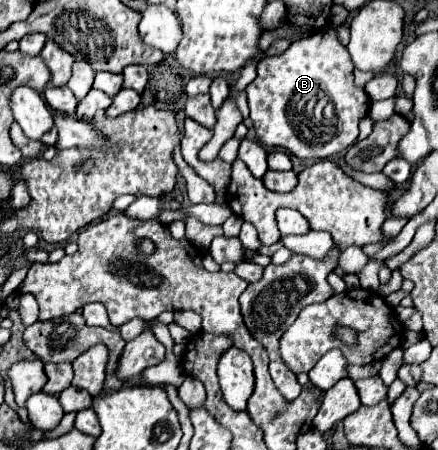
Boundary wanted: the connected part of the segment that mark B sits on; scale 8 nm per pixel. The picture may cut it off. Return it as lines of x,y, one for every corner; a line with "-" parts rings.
331,26
303,38
303,42
293,42
285,54
263,58
257,66
257,78
245,92
257,140
271,148
285,148
301,160
323,160
349,148
357,140
359,120
367,116
371,104
365,90
353,84
353,62

